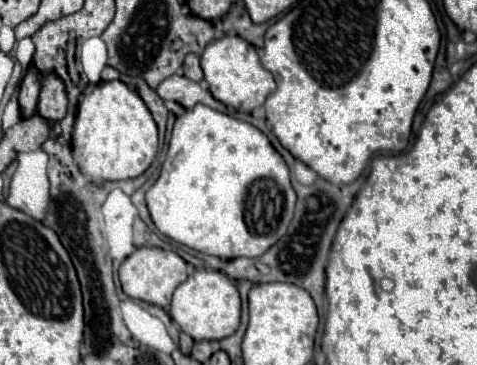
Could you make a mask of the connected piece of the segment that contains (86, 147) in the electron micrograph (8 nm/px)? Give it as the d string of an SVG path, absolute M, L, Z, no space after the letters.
M100 81L88 93L72 129L72 155L80 171L92 181L120 181L140 177L158 151L156 123L140 95L122 81Z

